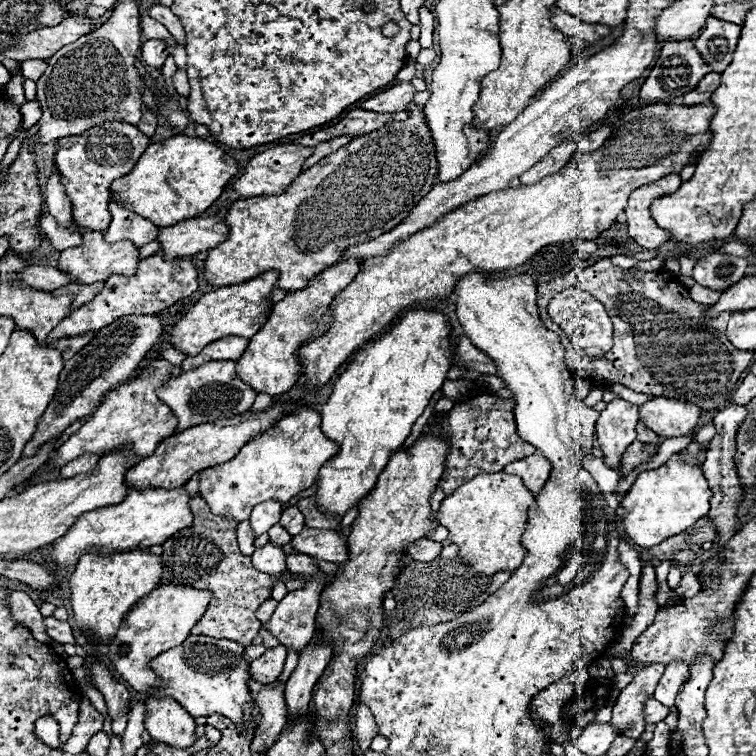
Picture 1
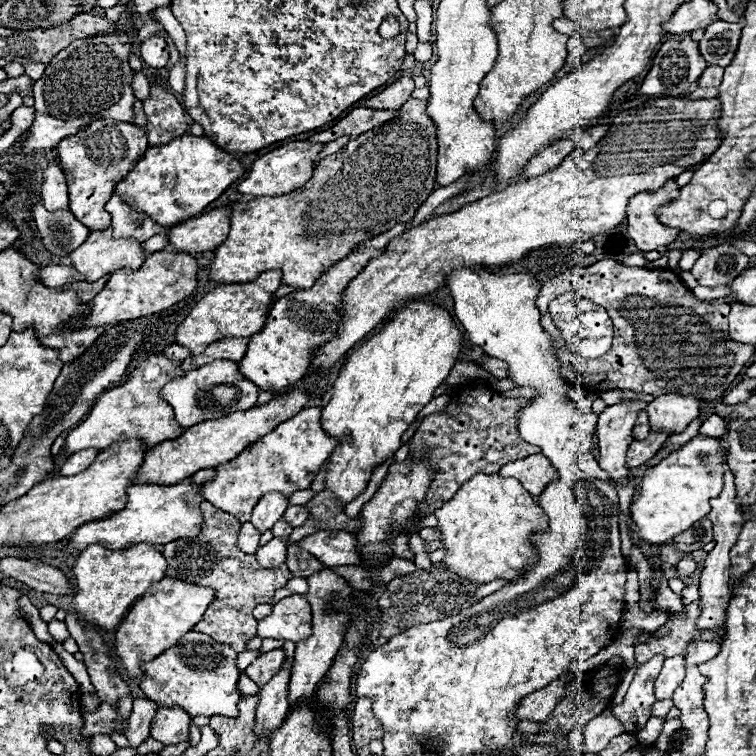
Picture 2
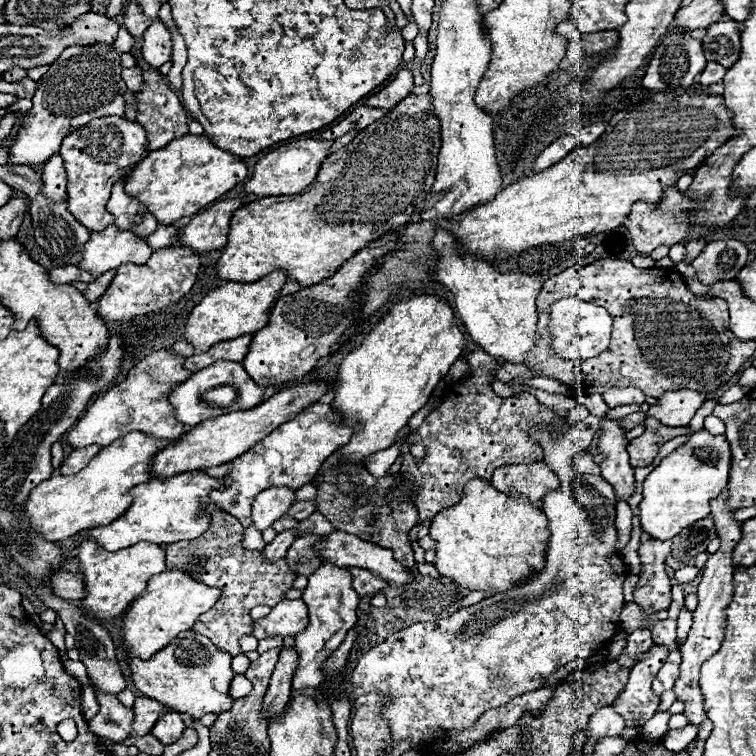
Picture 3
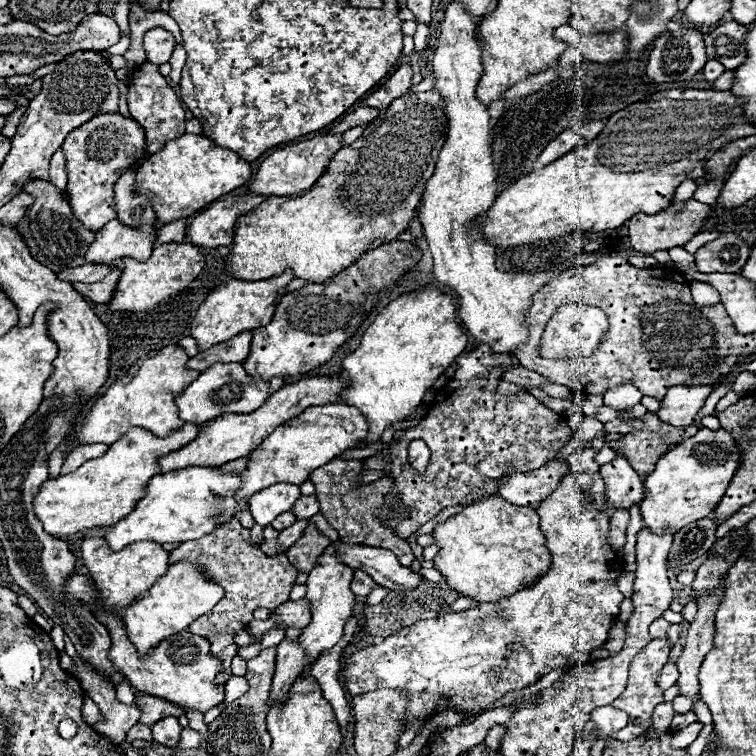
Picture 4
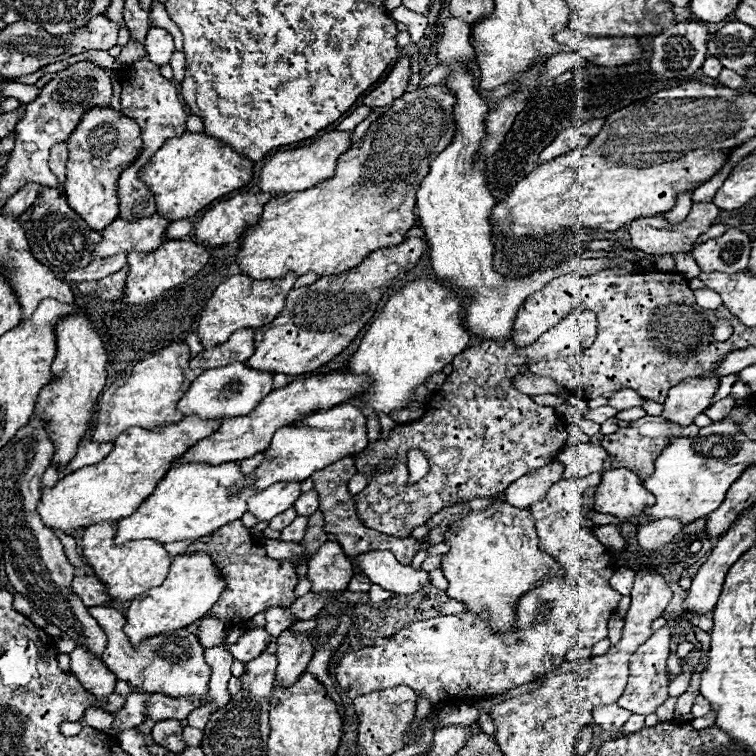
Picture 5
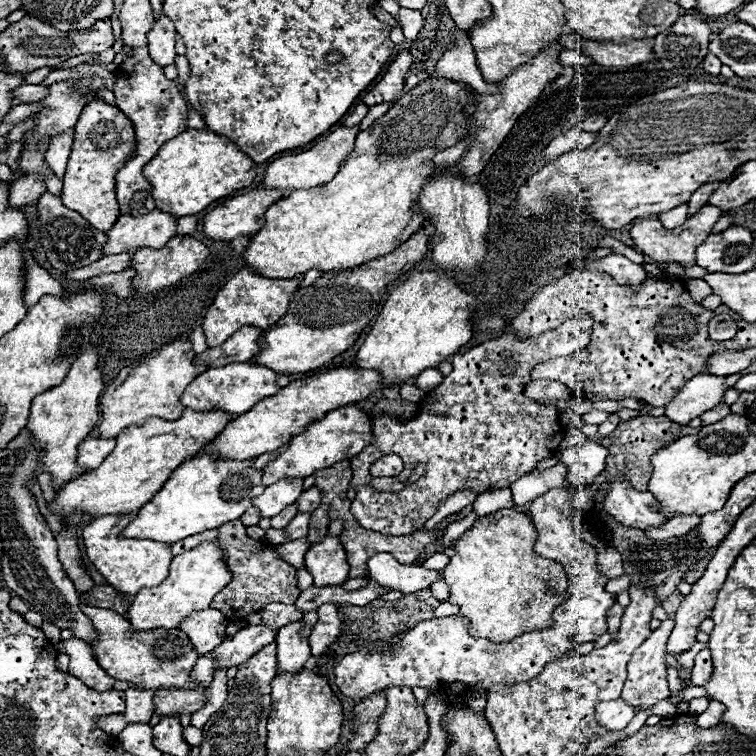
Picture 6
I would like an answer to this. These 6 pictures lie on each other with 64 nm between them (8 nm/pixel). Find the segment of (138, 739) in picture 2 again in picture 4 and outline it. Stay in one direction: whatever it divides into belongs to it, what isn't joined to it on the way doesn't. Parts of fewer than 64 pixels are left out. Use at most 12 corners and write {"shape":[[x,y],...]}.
{"shape":[[138,696],[140,724],[156,724],[186,710],[158,696]]}

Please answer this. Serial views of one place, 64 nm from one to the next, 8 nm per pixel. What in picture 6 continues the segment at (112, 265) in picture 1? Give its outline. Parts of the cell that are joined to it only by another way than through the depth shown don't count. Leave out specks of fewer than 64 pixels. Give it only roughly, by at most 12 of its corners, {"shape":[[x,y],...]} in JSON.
{"shape":[[154,208],[122,214],[108,230],[106,254],[164,248],[176,218]]}

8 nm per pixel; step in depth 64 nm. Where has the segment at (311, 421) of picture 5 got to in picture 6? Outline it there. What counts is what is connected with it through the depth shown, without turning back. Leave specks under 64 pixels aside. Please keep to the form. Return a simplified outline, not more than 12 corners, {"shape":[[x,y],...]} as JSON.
{"shape":[[342,406],[312,422],[262,469],[265,486],[352,460],[370,416]]}

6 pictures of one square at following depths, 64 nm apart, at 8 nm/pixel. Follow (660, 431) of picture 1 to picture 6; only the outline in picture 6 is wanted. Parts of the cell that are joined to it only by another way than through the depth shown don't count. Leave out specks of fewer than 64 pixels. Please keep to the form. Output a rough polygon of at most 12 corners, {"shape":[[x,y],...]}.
{"shape":[[724,376],[690,378],[666,406],[682,426],[720,404]]}

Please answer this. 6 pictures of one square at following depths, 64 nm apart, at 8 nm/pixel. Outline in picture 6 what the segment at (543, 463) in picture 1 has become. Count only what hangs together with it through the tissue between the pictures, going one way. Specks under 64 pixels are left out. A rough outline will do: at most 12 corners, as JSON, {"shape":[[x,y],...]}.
{"shape":[[566,466],[534,469],[514,480],[510,490],[522,506],[550,492],[568,488]]}

